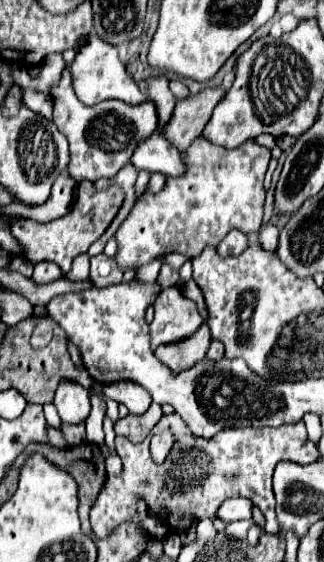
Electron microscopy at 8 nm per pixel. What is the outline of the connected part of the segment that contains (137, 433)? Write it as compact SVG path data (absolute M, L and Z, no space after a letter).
M154 402L144 416L130 414L128 418L120 418L114 424L114 430L116 430L116 434L130 438L130 442L142 442L150 434L150 430L158 424L160 418L162 418L162 408L160 408L160 404Z

